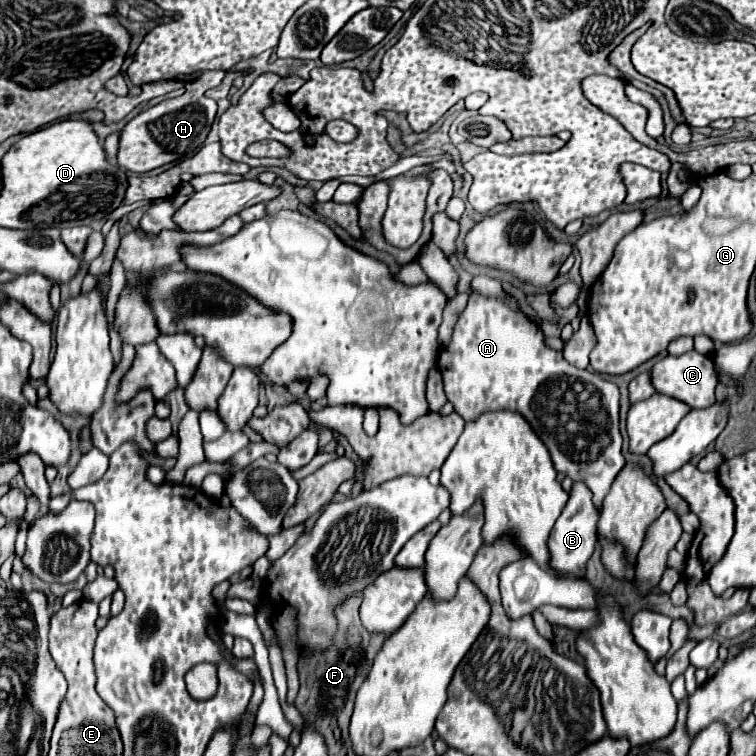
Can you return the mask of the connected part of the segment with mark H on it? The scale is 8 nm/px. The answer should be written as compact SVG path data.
M206 72L202 78L194 82L186 82L186 92L178 98L164 100L146 112L132 118L122 134L120 134L120 148L118 148L118 164L124 170L144 174L154 168L160 168L170 162L178 162L184 158L190 158L198 152L198 148L204 144L210 126L216 116L216 102L212 98L206 98L204 92L208 88L214 88L222 82L224 72Z

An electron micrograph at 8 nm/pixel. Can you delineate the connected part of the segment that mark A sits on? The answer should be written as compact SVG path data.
M478 292L470 294L466 308L460 312L450 342L438 354L438 370L444 380L444 394L452 402L454 412L464 420L474 420L486 410L516 410L520 412L542 438L550 450L552 462L558 472L564 472L576 482L584 482L592 492L592 502L596 508L602 506L614 476L626 464L622 456L622 436L620 436L620 392L618 386L602 380L598 374L574 368L562 356L544 344L542 330L532 324L526 316L512 310L504 298L482 296Z

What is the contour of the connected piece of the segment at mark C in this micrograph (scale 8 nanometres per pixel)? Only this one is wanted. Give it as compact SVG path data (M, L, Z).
M696 350L682 356L666 356L652 368L652 384L656 392L686 402L690 408L706 408L714 404L714 388L718 384L718 370L710 356L698 354Z

